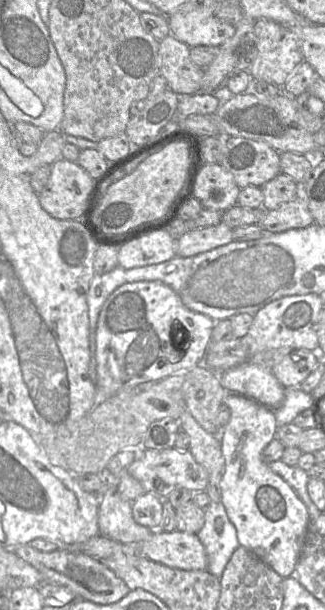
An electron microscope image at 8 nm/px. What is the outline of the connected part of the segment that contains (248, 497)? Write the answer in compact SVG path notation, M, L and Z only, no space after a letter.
M227 393L223 403L230 409L231 416L218 436L224 457L220 501L236 528L240 546L250 550L282 578L294 576L309 525L309 513L296 491L262 460L262 451L276 438L277 423L274 410L236 393Z

